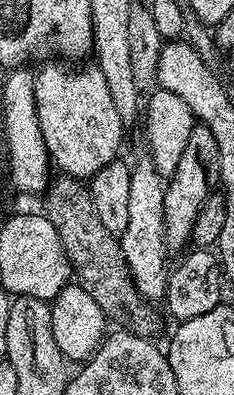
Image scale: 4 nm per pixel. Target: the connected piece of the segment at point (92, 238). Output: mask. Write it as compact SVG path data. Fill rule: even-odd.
M58 174L49 181L44 198L47 202L44 214L58 231L59 240L75 277L76 274L78 276L79 285L100 306L107 321L123 331L155 339L162 328L162 318L155 309L157 307L137 291L120 241L99 221L89 187L72 176Z

